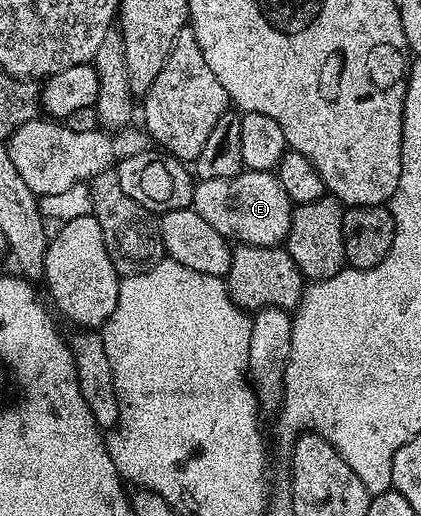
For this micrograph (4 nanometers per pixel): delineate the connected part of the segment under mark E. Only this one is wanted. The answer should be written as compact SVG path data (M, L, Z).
M243 169L236 178L219 178L218 180L199 179L194 185L194 196L192 197L191 209L196 210L198 216L202 216L202 220L206 220L206 224L210 224L221 236L223 236L223 238L229 239L233 243L241 246L278 246L287 239L288 233L290 232L290 220L292 219L294 204L286 196L286 188L282 188L282 184L277 180L275 173L267 170Z

